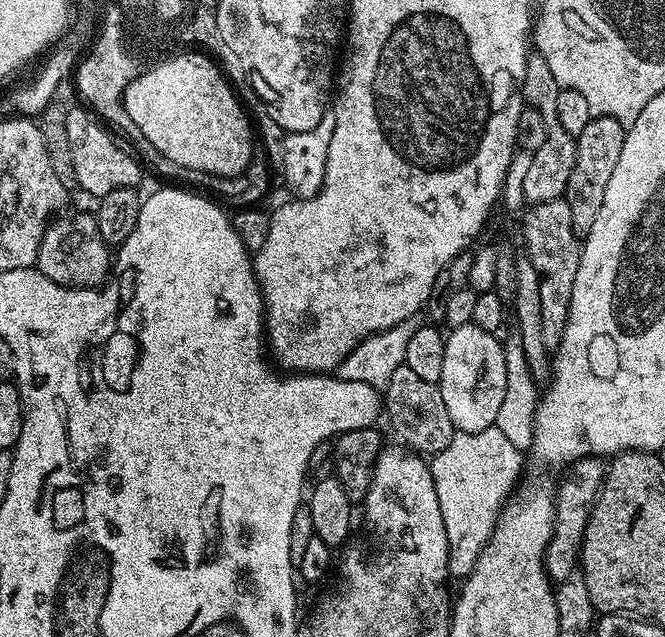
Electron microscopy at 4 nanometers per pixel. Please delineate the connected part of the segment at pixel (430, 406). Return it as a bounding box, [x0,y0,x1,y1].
[382,363,457,454]

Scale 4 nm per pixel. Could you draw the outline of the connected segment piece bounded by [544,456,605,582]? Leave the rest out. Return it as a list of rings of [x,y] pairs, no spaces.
[[[586,456],[582,460],[575,460],[567,469],[565,478],[558,484],[556,494],[556,531],[548,543],[548,552],[544,555],[544,568],[553,581],[563,582],[571,580],[578,568],[578,549],[584,542],[584,531],[588,526],[588,516],[592,513],[592,505],[596,503],[596,496],[600,493],[600,486],[604,483],[605,469],[602,467],[601,457]]]

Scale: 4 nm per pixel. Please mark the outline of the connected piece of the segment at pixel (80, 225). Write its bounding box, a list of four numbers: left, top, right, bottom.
[35,211,113,288]

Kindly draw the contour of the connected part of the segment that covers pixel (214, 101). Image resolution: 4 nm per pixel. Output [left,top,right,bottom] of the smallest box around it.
[124,52,254,176]

